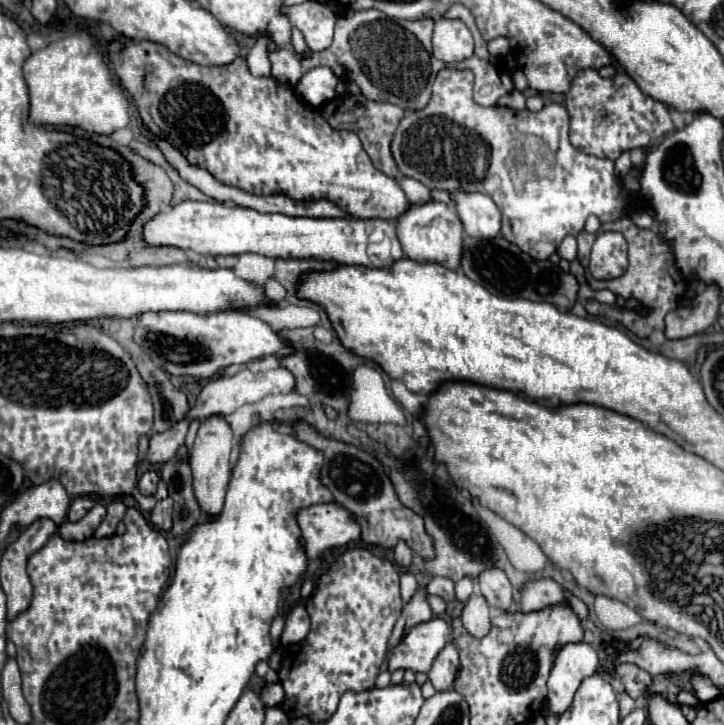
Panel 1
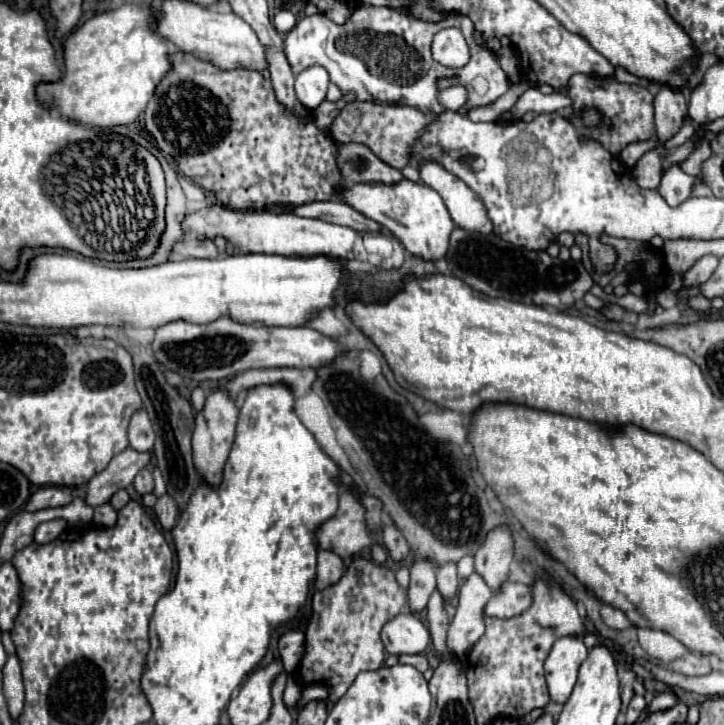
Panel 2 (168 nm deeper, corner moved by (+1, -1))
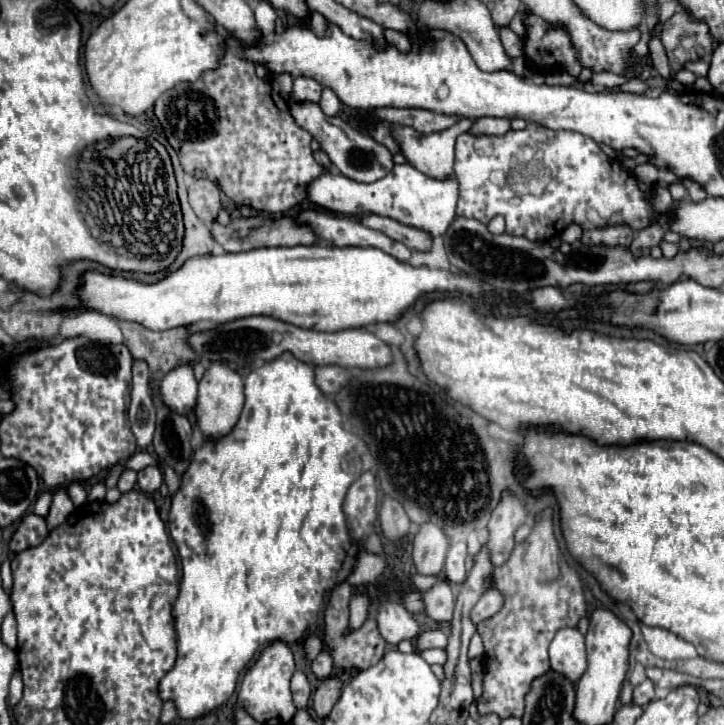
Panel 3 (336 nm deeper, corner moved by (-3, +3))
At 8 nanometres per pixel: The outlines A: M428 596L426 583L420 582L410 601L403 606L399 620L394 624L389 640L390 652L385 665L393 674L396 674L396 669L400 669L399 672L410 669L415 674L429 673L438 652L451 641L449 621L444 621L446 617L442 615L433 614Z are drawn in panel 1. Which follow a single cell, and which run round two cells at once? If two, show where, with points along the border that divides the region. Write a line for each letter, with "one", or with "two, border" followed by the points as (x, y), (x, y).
A: two, border (434, 615), (428, 620), (412, 626), (390, 649)

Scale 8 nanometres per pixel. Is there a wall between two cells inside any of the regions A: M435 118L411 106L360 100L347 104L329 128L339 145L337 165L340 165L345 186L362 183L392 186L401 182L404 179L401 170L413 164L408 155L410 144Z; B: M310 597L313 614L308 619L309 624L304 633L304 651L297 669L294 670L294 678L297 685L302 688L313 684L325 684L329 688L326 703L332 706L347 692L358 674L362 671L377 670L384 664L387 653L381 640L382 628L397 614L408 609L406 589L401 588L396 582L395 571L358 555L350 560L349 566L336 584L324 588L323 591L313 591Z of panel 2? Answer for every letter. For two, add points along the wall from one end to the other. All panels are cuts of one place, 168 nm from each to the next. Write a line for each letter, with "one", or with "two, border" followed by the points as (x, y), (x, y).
A: two, border (338, 143), (362, 143), (378, 159), (390, 167), (400, 170)
B: one

